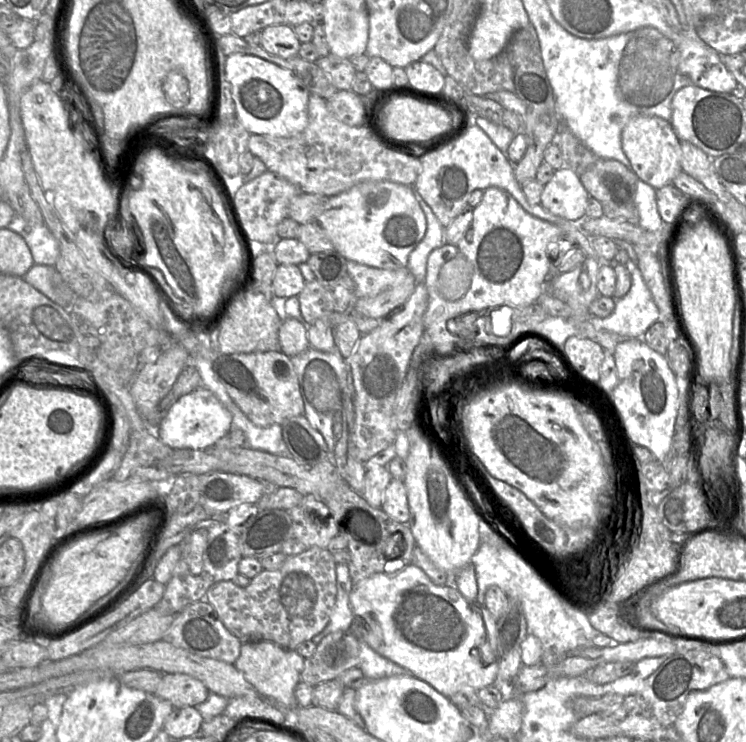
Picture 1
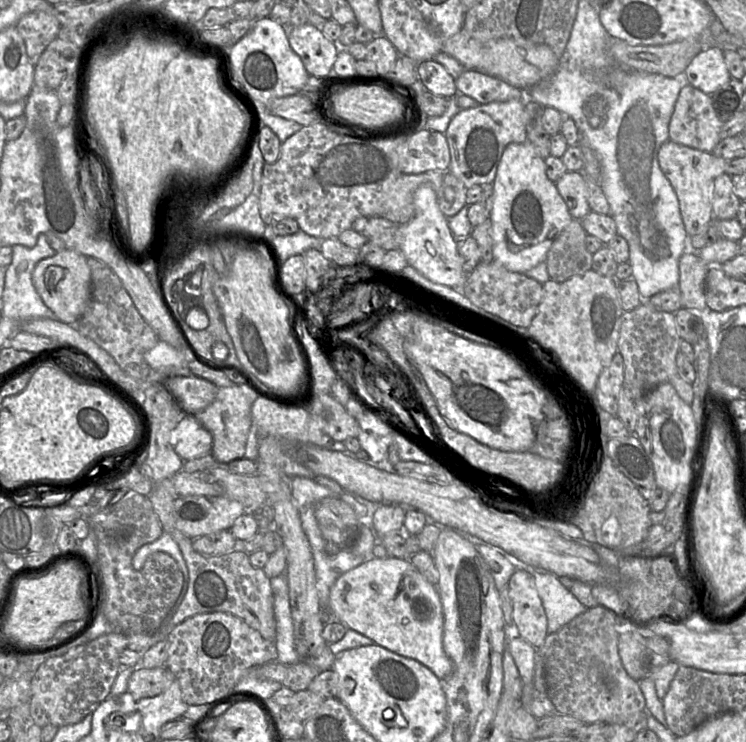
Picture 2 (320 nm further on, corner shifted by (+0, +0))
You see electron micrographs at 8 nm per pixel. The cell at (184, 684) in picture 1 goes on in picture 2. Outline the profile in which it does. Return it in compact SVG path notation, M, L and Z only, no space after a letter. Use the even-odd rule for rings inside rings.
M165 667L134 670L128 679L127 691L136 699L151 698L168 689L174 680L172 673Z

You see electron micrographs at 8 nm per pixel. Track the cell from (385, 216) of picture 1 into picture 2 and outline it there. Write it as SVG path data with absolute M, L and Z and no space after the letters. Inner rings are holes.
M421 185L414 192L413 203L413 218L407 224L401 224L403 242L399 249L403 252L408 265L427 279L462 291L467 280L464 260L458 252L457 238L449 228L448 218L439 208L436 192L430 185Z

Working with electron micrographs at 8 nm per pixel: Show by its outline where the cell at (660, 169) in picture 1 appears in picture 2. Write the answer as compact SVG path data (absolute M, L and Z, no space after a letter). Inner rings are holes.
M668 140L661 145L658 151L658 163L677 195L680 213L688 236L703 233L714 221L712 212L714 180L725 173L727 160L712 152L693 149Z

